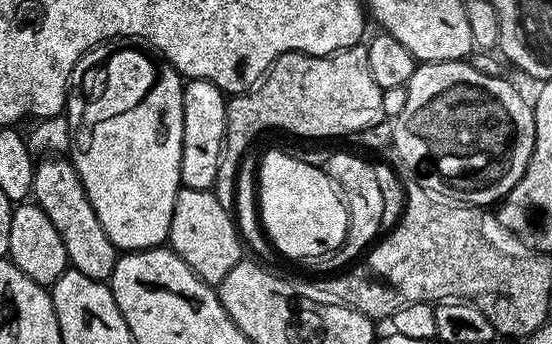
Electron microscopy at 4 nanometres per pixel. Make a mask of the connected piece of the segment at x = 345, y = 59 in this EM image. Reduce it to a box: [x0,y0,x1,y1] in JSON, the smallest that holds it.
[214,43,385,210]

